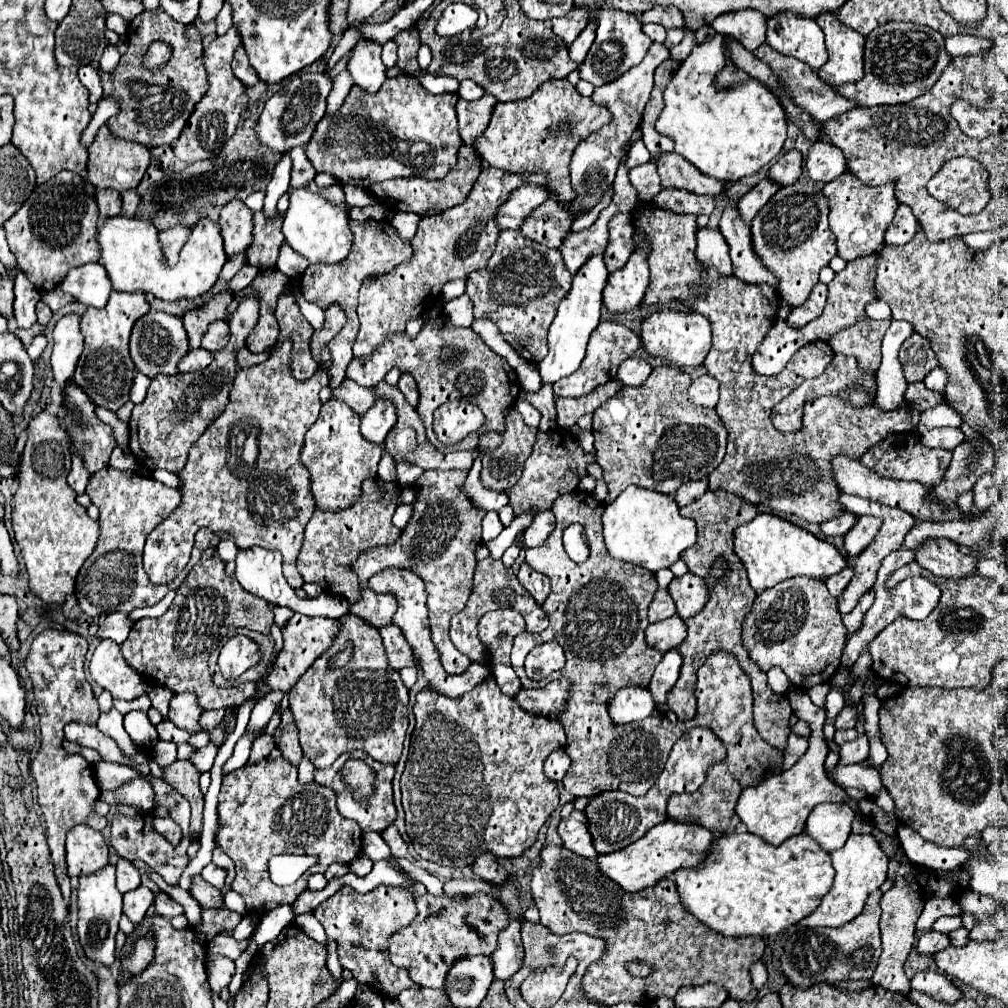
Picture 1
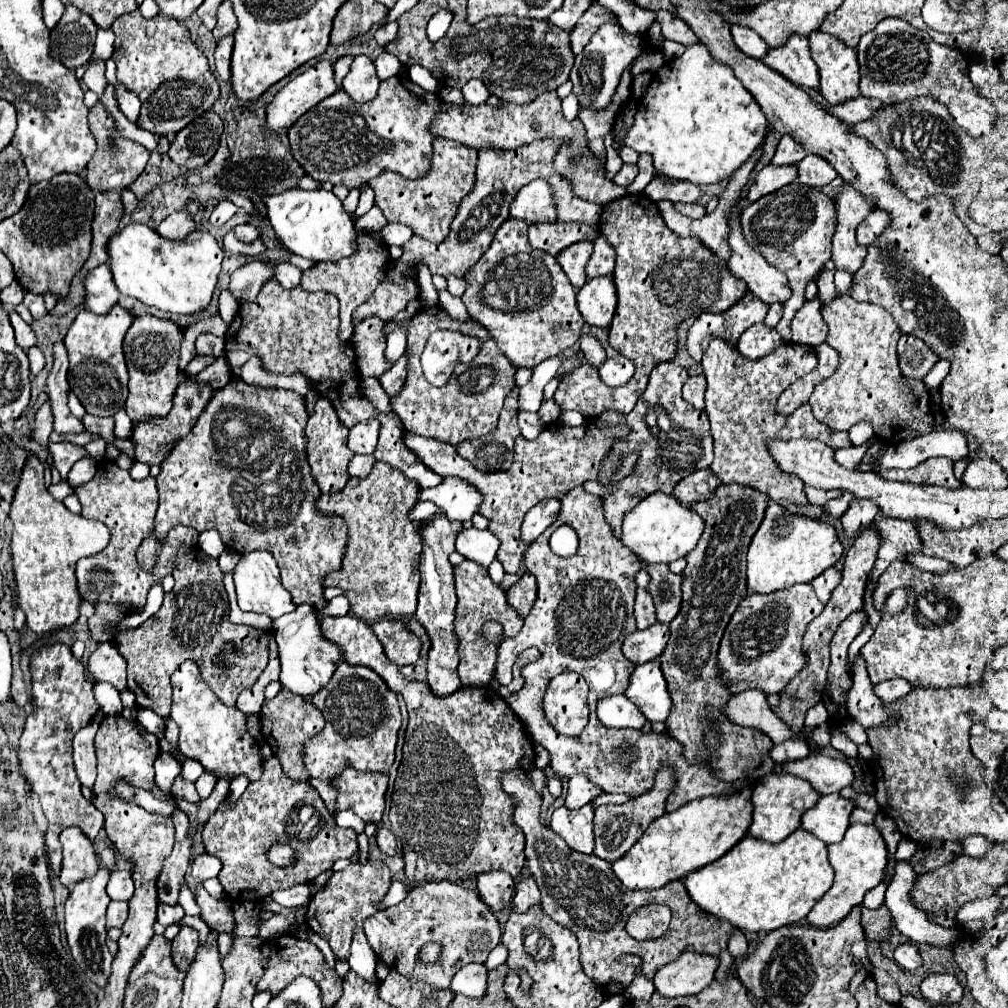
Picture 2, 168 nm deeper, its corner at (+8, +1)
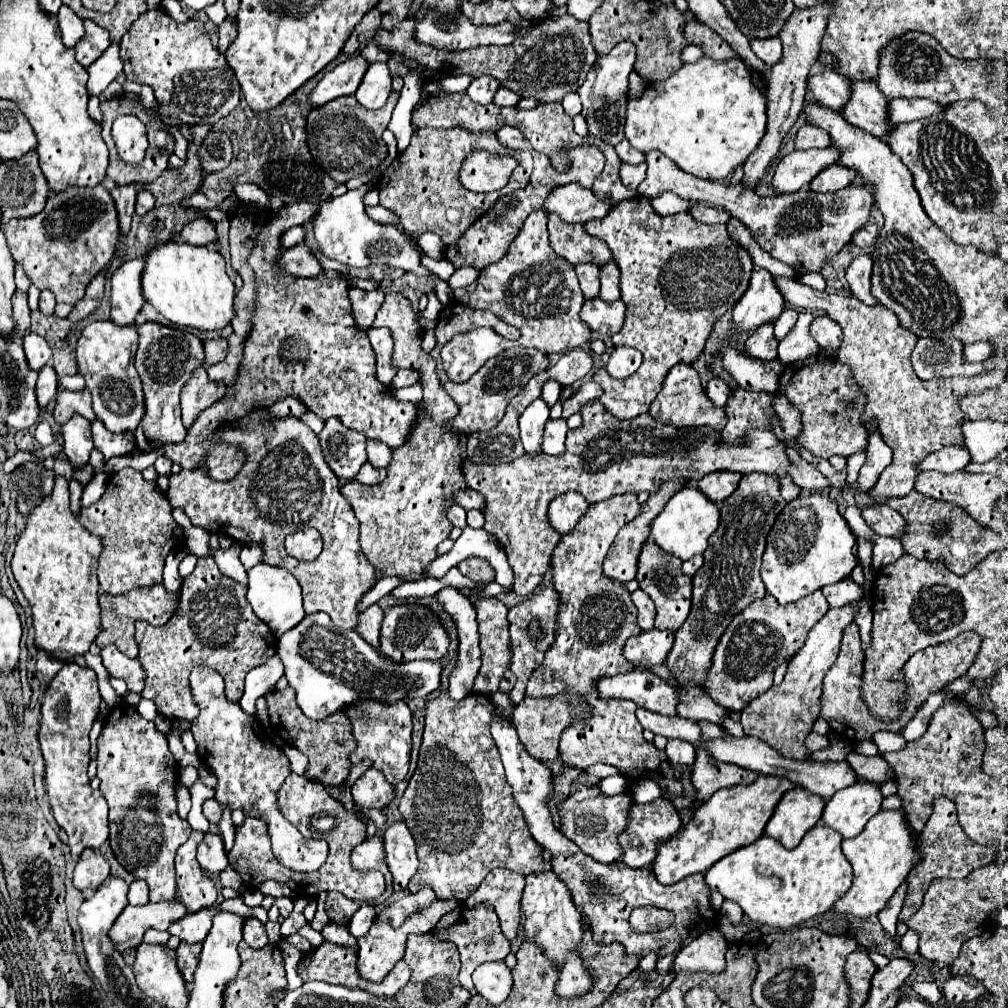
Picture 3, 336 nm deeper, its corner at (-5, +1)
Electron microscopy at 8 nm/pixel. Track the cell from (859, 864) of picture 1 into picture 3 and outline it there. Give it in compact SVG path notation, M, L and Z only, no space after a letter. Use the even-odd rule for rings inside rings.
M902 809L878 811L866 823L860 835L842 841L842 851L854 867L854 883L848 889L848 893L834 903L832 909L836 913L850 913L856 917L870 917L882 911L888 899L904 883L912 867L916 867L916 863L922 861L922 853L918 851L918 847L918 833L910 829Z

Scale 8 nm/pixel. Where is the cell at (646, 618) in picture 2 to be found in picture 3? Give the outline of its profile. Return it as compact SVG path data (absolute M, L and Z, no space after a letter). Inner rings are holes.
M636 589L632 593L632 603L636 603L636 609L638 609L638 627L642 631L648 631L654 627L654 605L650 601L650 597L642 591L642 589Z

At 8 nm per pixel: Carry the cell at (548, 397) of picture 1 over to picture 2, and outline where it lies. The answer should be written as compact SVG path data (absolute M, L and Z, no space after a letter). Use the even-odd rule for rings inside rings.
M545 399L543 403L541 403L541 407L539 407L539 411L537 411L537 415L539 415L539 419L543 421L543 423L553 423L553 421L557 421L557 417L559 417L559 407L555 405L555 401L553 399Z

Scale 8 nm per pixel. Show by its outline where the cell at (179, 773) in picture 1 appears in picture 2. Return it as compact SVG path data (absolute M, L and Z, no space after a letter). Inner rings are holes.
M181 775L173 781L171 793L173 793L175 797L181 797L181 799L185 799L190 803L198 803L201 801L201 798L197 795L197 791L195 791L195 785L193 785L191 781L183 779Z

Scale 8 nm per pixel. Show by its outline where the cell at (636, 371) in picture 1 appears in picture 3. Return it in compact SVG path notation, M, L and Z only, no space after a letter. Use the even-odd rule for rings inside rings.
M614 347L614 351L610 353L606 371L614 377L614 379L626 379L632 373L636 373L636 369L642 363L642 355L640 351L632 349L632 347Z

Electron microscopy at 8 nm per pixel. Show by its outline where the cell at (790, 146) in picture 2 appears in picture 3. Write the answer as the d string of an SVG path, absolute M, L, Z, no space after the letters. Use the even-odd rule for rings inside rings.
M804 125L796 135L796 149L820 149L830 145L830 135L820 127Z

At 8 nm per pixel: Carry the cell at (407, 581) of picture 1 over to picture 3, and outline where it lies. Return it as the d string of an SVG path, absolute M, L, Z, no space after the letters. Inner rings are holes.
M386 293L374 327L388 327L392 331L392 359L398 370L414 369L420 373L424 403L422 409L418 409L418 419L412 427L412 435L408 435L408 443L394 451L386 479L378 485L350 481L340 487L340 493L352 505L360 521L360 545L366 559L374 565L376 575L400 575L418 581L424 567L434 561L438 543L442 543L452 529L446 517L448 509L456 505L452 495L466 487L460 451L462 435L452 435L452 431L448 431L448 423L456 417L458 407L436 375L436 361L420 347L424 331L418 327L418 313L402 293Z

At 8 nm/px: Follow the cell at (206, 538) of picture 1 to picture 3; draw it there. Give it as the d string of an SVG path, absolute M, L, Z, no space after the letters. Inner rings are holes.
M122 469L112 475L106 493L98 503L84 507L78 521L102 539L104 549L98 557L98 581L100 591L110 595L160 583L166 555L184 543L182 527L172 519L168 499L158 493L156 483L146 481L140 471L132 469Z

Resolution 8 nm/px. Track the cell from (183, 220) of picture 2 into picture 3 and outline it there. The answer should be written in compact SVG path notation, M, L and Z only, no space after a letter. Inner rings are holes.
M196 219L182 229L180 237L190 245L210 245L216 241L216 229L208 219Z

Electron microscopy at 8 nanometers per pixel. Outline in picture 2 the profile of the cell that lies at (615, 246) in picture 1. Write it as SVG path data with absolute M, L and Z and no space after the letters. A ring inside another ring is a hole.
M599 233L595 239L593 255L587 263L587 279L609 275L613 273L613 267L615 267L615 249L603 239L603 233Z

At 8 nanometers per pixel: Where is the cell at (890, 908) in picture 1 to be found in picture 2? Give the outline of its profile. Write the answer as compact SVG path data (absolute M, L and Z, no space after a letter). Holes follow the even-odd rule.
M885 905L879 909L863 907L863 929L871 943L889 943L891 941L891 913Z

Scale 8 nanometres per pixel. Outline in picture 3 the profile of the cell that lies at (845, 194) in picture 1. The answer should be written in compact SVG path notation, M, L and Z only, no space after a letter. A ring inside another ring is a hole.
M858 255L846 269L846 281L850 285L852 295L862 303L866 303L868 307L878 305L878 301L870 293L870 273L872 273L872 259L868 255Z

